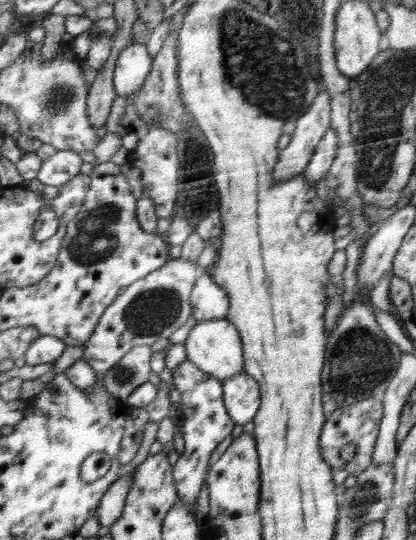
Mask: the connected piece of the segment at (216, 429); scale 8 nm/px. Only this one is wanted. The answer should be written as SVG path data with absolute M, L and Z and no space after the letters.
M188 360L180 363L171 372L175 389L180 391L181 402L186 406L184 408L184 424L181 427L185 447L184 454L173 464L173 480L178 500L182 500L196 514L195 509L198 507L195 507L195 503L200 495L202 484L206 482L210 467L210 454L225 437L231 435L235 424L226 411L223 385L219 379L202 371Z

